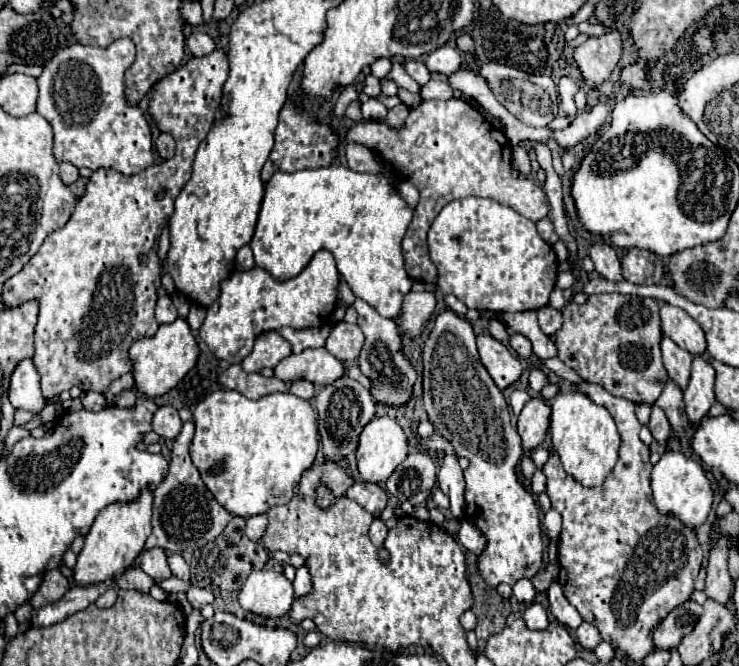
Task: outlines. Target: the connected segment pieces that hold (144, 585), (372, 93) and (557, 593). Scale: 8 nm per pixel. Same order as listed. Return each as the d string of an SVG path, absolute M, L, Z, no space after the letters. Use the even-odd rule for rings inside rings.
M139 566L127 572L121 580L118 580L118 588L122 590L138 590L149 593L150 588L155 584L154 580L146 574Z
M367 76L365 78L365 84L363 84L363 92L369 96L369 98L377 98L381 94L381 88L379 88L379 80L375 76Z
M553 578L547 594L549 594L549 604L551 604L553 616L555 616L561 624L565 624L567 628L573 628L573 630L575 630L575 628L583 622L583 618L581 618L581 614L567 602L567 598L563 596L563 590L561 590L561 584L557 582L557 578Z

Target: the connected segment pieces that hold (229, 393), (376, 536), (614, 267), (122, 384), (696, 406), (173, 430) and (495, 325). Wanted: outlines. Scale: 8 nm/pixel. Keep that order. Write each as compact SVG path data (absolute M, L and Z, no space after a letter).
M217 390L201 400L193 412L195 436L191 440L191 460L197 466L205 486L215 500L233 516L251 518L265 514L277 504L289 502L299 490L301 474L313 464L317 446L317 414L311 404L287 392L267 394L259 400L249 400L235 390Z
M375 518L369 528L371 542L373 542L377 548L381 548L385 536L387 536L387 526L385 526L385 522L379 518Z
M595 244L591 248L591 260L595 264L595 272L609 280L609 282L621 282L623 280L623 272L621 272L621 262L619 262L619 256L617 256L617 250L609 244Z
M129 372L129 374L125 374L125 376L121 376L117 382L113 382L113 386L109 388L109 392L105 394L107 396L107 400L109 400L109 404L111 404L111 400L113 400L113 396L117 396L121 390L125 390L125 388L133 388L135 386L135 380L133 380L133 374Z
M695 356L691 368L691 380L683 390L689 426L697 424L715 404L713 384L715 384L715 370L701 356Z
M161 406L153 416L153 430L165 440L177 438L177 434L181 432L181 426L183 422L173 406Z
M491 319L488 326L489 333L499 341L508 342L509 334L506 326L498 319Z

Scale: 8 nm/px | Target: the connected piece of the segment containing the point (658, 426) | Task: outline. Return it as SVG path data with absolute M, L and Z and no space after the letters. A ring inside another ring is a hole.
M653 404L653 408L651 408L649 430L651 430L653 438L655 438L657 442L661 442L661 444L665 444L665 442L669 440L669 436L671 436L671 424L669 424L665 412L663 412L659 406L655 406L655 404Z

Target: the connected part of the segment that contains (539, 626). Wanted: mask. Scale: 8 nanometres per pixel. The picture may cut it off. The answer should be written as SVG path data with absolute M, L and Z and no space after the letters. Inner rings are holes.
M525 608L523 622L529 630L545 630L547 628L547 612L545 608Z

